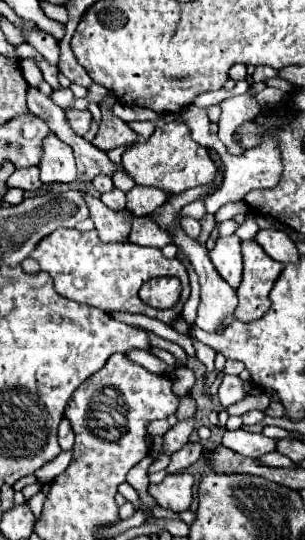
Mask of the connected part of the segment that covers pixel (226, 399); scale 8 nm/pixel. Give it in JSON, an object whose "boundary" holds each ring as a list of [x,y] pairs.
{"boundary":[[[225,375],[217,395],[220,403],[226,409],[245,398],[246,395],[245,390],[243,389],[243,381],[241,381],[237,375]]]}

